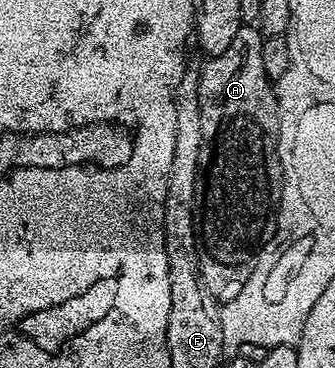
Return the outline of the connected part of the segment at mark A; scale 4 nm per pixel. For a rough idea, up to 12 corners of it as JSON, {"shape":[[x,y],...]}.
{"shape":[[241,25],[199,80],[199,278],[225,304],[275,234],[279,106]]}

